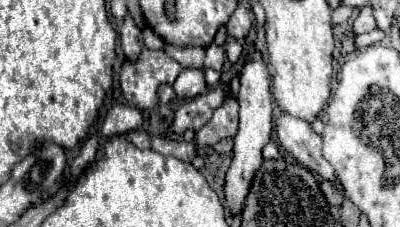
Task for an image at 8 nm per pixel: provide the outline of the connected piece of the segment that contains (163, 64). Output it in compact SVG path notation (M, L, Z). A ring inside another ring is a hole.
M144 48L136 62L126 60L120 72L120 86L130 104L140 110L158 106L158 86L174 84L182 66L176 64L164 50Z

